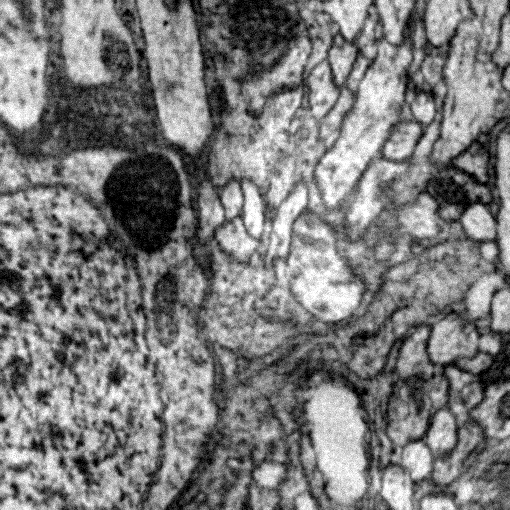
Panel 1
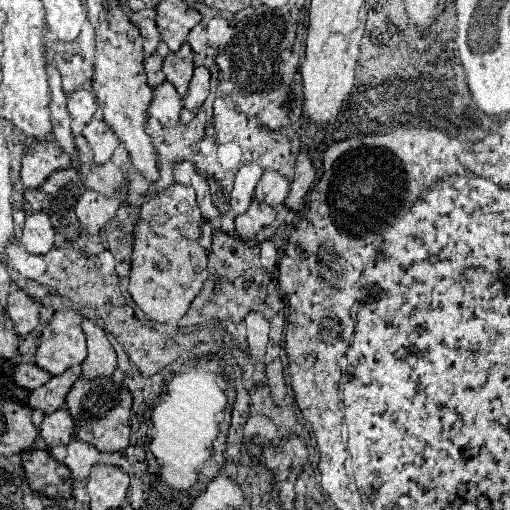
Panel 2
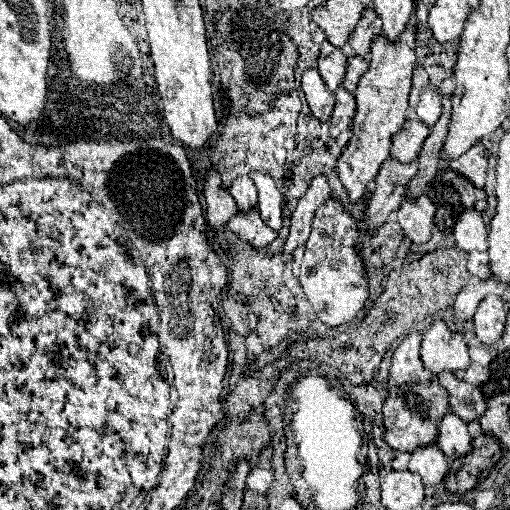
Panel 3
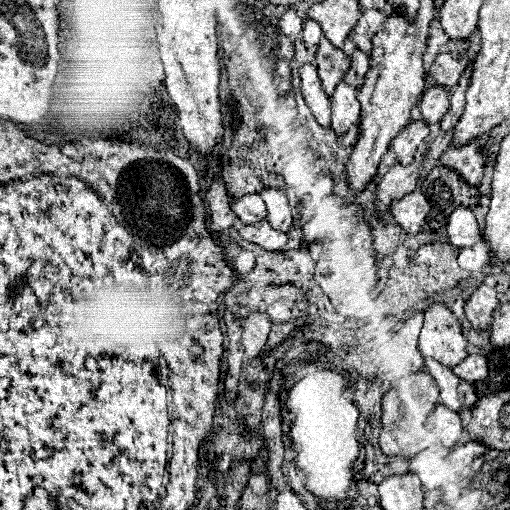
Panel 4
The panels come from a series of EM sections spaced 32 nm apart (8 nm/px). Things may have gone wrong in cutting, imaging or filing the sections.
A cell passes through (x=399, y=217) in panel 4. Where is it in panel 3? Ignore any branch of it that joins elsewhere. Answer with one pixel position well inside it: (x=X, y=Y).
(x=416, y=218)

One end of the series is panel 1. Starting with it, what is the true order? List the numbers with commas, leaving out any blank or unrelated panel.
1, 3, 4, 2

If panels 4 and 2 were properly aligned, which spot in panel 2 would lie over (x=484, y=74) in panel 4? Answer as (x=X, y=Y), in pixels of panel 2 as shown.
(x=37, y=76)

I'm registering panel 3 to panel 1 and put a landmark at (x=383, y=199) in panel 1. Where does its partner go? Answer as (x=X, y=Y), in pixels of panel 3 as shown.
(x=393, y=201)

